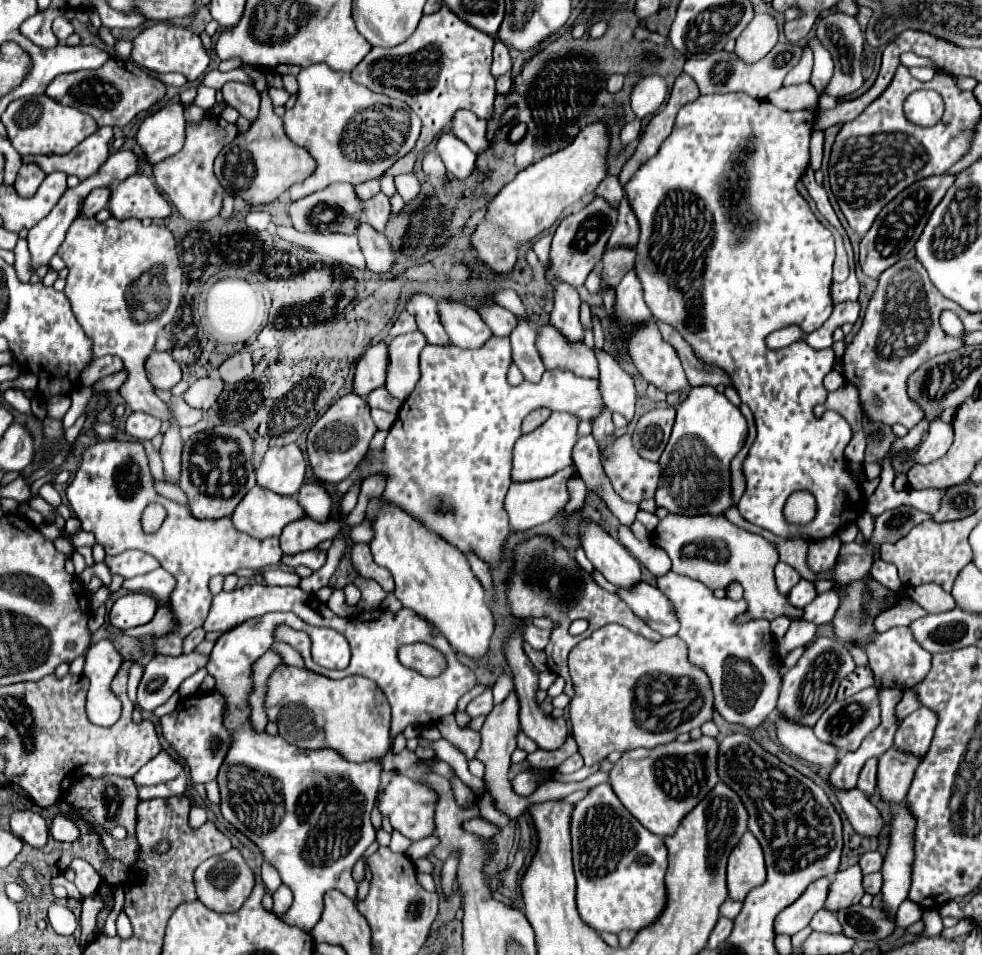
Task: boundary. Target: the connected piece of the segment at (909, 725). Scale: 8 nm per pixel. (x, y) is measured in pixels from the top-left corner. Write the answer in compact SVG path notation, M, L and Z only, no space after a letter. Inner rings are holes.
M918 707L918 711L908 715L900 723L894 745L902 751L922 757L922 755L926 755L926 751L930 747L934 729L936 729L936 715L932 715L932 711L928 711L928 707Z

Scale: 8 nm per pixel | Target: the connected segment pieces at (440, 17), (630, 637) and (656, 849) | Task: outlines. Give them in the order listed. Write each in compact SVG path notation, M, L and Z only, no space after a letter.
M442 7L438 13L424 15L416 31L398 47L374 47L352 71L352 79L370 91L408 103L422 119L422 133L416 153L424 151L444 129L452 127L456 111L472 111L488 121L494 113L494 81L490 75L494 37L470 27L452 11Z
M604 625L604 629L598 629L592 633L592 637L580 641L572 651L570 651L570 657L568 657L568 667L570 667L570 675L572 675L572 683L574 683L574 697L570 701L570 721L572 721L572 735L578 743L578 749L580 749L580 755L584 757L584 763L586 765L594 765L602 759L606 759L612 751L630 751L630 749L638 749L638 747L656 747L656 745L662 745L662 743L670 743L676 739L676 735L680 733L688 733L696 727L700 727L702 723L710 721L712 719L712 711L714 711L714 705L712 705L712 687L708 683L708 677L704 675L702 669L694 667L688 663L686 659L686 643L676 639L676 637L666 637L658 643L654 641L648 641L644 639L642 635L636 635L632 631L628 631L626 627L620 627L620 625Z
M608 783L596 785L582 801L576 803L576 811L572 813L572 853L574 853L574 871L578 881L578 913L582 921L594 931L602 933L620 933L624 929L640 931L656 921L666 903L666 887L664 875L668 865L668 849L664 841L652 835L648 829L640 827L632 815L628 815L626 807L616 799L616 793Z

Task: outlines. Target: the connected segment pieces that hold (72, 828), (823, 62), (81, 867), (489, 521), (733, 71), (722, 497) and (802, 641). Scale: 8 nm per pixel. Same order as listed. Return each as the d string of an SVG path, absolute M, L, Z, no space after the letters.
M70 812L58 813L50 827L52 837L58 841L74 841L80 837L80 829L76 825L76 817Z
M818 37L808 39L806 43L812 51L814 51L814 71L810 77L810 83L814 85L814 89L818 91L818 95L824 95L824 89L828 87L832 75L834 75L834 63L832 57L828 55L828 51L824 49L824 45L818 41Z
M74 859L70 867L76 871L74 883L76 883L82 899L86 895L94 893L94 885L98 885L98 873L96 873L96 869L88 861L84 861L84 859Z
M492 335L480 349L460 349L454 343L426 345L420 355L420 381L416 383L412 395L404 401L402 411L386 437L384 451L372 453L366 463L360 463L358 471L340 481L340 495L344 495L354 481L368 477L370 473L384 471L388 473L388 485L382 495L384 499L420 519L428 529L442 535L462 553L474 551L484 561L498 561L504 539L510 531L508 513L504 511L504 497L512 483L512 447L522 435L522 419L538 407L568 411L580 419L596 419L596 415L606 409L598 379L584 379L566 369L552 369L543 373L538 383L522 383L512 387L506 379L510 365L512 355L508 337Z
M780 41L774 45L774 49L760 61L756 63L742 63L742 59L736 59L734 51L720 51L720 53L712 53L708 59L688 59L684 65L684 73L688 73L702 95L708 93L730 93L730 91L744 91L756 99L766 99L768 93L776 91L782 87L782 81L786 77L786 73L800 61L802 55L802 47L788 43L788 41Z
M692 387L688 391L688 399L684 399L678 405L676 411L676 423L670 435L670 441L660 457L662 477L660 487L656 489L656 505L666 507L670 513L682 513L682 515L700 515L700 513L712 513L722 515L724 509L732 505L730 499L730 461L734 455L742 449L748 435L746 419L740 413L736 405L732 405L724 393L716 391L716 387Z
M796 619L792 621L786 637L782 637L778 643L776 643L776 653L780 659L784 659L794 647L806 647L810 645L814 639L816 639L816 625L814 623L808 623L806 619Z

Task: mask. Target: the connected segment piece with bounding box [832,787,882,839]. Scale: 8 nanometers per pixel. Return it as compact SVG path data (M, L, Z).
M856 787L852 791L836 791L836 789L832 789L832 791L836 793L852 827L860 835L876 839L880 833L880 827L882 827L882 817L880 817L880 811L868 799L868 795L864 795Z

